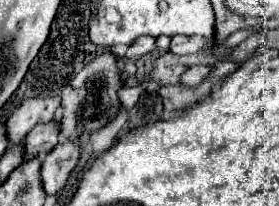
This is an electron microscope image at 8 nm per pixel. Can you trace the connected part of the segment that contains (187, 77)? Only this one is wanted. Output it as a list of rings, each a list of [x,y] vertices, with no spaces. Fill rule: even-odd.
[[[198,64],[198,66],[192,66],[190,70],[186,70],[186,74],[182,76],[182,84],[186,86],[196,86],[202,82],[202,78],[210,72],[210,64]]]

